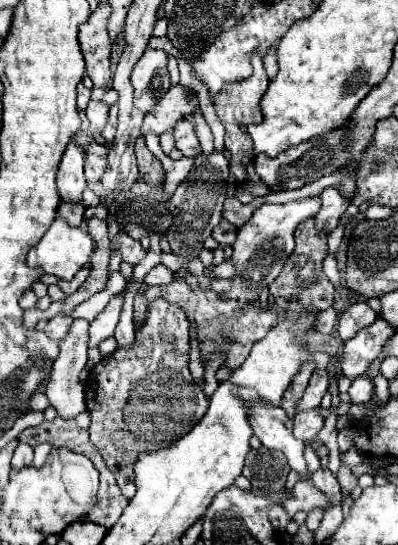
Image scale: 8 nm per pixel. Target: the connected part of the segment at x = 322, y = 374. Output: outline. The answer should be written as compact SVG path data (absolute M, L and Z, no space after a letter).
M315 369L311 375L311 381L309 381L309 387L305 389L305 397L301 397L301 401L299 401L297 411L307 411L307 409L319 407L323 395L327 393L327 385L329 385L327 371Z

